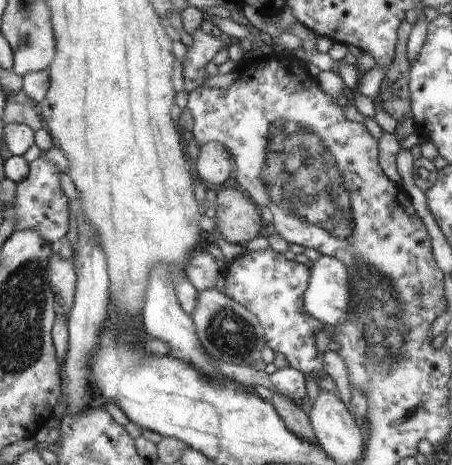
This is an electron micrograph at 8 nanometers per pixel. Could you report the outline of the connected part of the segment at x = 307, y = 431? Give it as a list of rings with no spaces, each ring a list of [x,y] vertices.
[[[274,392],[272,399],[273,406],[275,406],[277,413],[281,419],[285,421],[289,429],[291,429],[298,438],[312,442],[313,446],[318,445],[306,407],[299,407],[297,404]]]

